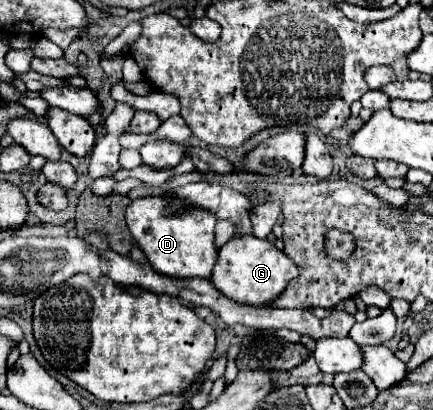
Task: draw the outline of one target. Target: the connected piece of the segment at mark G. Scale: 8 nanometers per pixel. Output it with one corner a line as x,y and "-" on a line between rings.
236,236
220,248
220,256
212,272
212,284
234,302
248,306
268,306
272,300
276,300
278,292
284,292
286,284
296,276
296,264
272,242
256,236

